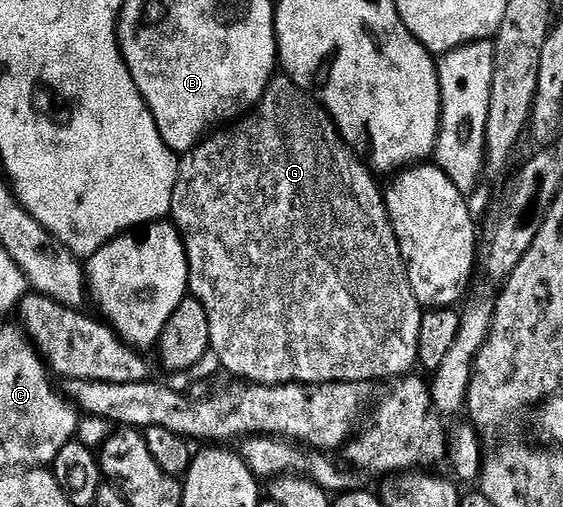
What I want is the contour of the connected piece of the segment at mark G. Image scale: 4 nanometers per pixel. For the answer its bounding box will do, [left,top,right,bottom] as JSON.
[170,75,424,385]

